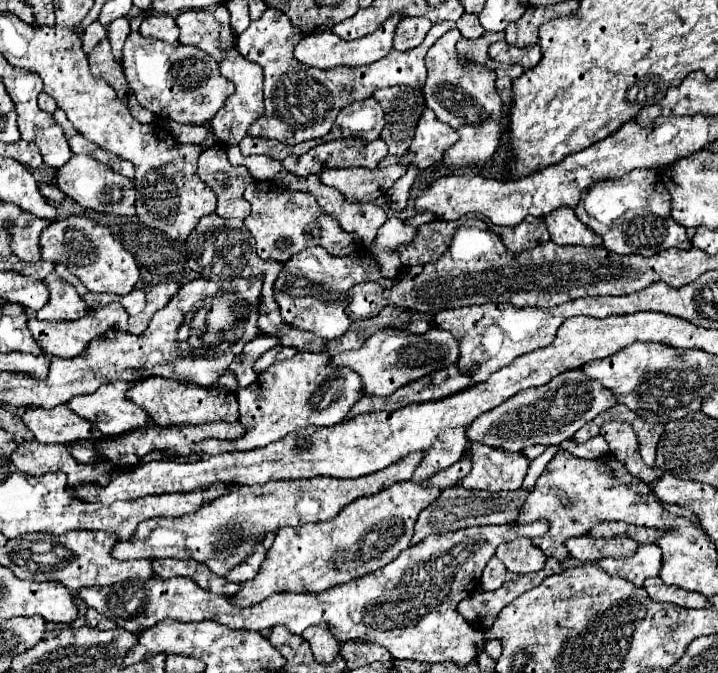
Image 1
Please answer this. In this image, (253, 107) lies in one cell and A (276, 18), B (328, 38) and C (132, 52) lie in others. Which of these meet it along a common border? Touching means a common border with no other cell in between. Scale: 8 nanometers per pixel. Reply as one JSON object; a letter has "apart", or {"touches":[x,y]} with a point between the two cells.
{"A":{"touches":[243,56]},"B":"apart","C":{"touches":[228,97]}}

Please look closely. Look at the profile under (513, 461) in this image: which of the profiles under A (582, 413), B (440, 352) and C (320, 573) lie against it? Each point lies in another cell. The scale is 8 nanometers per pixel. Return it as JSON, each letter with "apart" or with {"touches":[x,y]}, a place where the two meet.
{"A":{"touches":[495,447]},"B":"apart","C":{"touches":[470,467]}}

